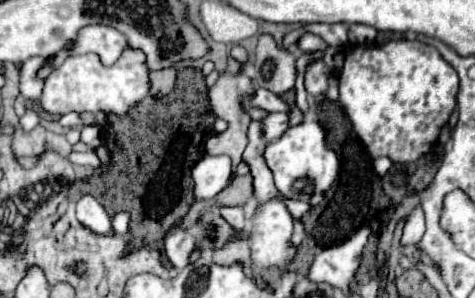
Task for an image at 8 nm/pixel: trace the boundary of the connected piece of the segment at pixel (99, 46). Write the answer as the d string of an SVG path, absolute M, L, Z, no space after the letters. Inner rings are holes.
M98 24L82 28L74 42L76 42L76 46L72 52L78 52L78 54L94 52L100 56L102 64L106 64L106 66L114 64L118 60L118 56L122 54L122 50L128 46L126 38L116 28L98 26Z

